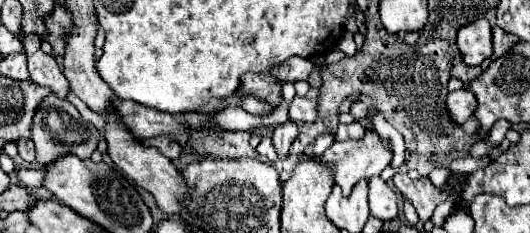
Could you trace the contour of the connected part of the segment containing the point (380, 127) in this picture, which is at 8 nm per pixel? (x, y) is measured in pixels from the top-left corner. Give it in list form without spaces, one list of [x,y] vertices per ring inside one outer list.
[[[375,113],[373,115],[373,129],[379,133],[379,137],[383,139],[383,143],[391,145],[393,149],[393,161],[391,161],[391,167],[399,167],[403,161],[405,161],[405,143],[403,143],[403,137],[401,133],[397,133],[397,129],[385,121],[385,117],[381,113]]]

